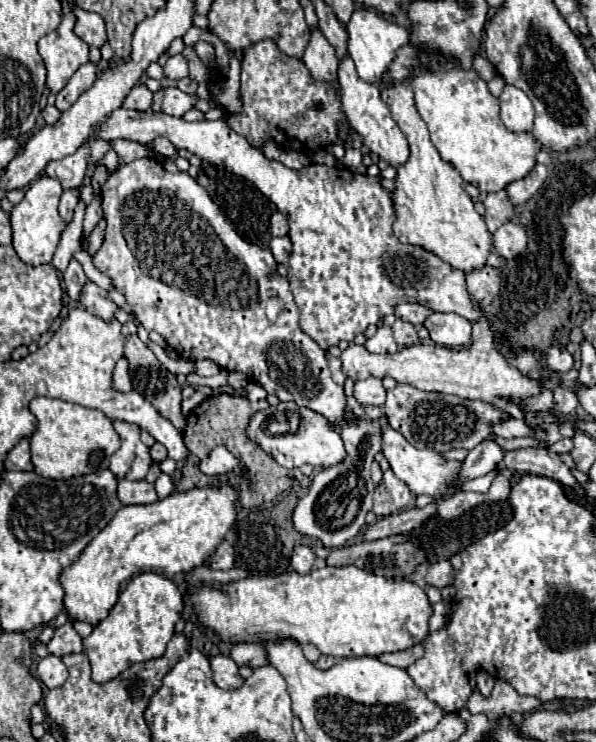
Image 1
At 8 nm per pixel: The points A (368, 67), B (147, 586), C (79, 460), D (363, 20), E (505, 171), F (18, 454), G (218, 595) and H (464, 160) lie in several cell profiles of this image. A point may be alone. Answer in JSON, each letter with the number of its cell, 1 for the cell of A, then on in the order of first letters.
{"A":1,"B":2,"C":3,"D":1,"E":4,"F":5,"G":6,"H":4}

